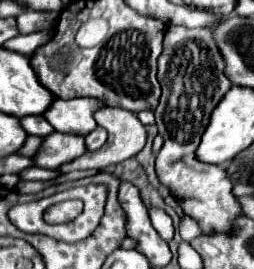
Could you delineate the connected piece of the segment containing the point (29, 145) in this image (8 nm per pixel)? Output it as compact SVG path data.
M28 137L26 141L24 141L24 147L20 147L20 151L18 151L18 155L28 155L28 157L32 157L34 153L36 153L36 149L40 147L40 143L42 143L42 137Z

